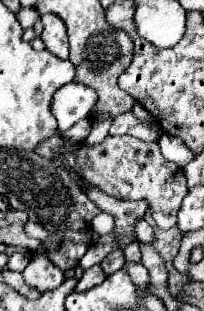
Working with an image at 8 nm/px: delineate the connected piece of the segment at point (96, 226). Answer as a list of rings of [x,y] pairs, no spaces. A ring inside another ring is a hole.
[[[99,212],[97,216],[93,216],[91,220],[91,228],[101,236],[101,234],[107,234],[109,230],[113,230],[113,216],[107,214],[107,212]]]

